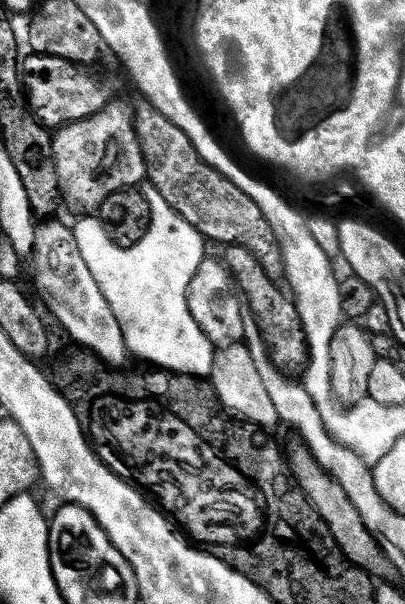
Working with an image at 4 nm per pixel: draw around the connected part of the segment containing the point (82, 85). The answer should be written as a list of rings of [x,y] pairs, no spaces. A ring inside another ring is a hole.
[[[38,54],[26,55],[20,61],[20,77],[27,98],[27,107],[49,130],[58,130],[66,124],[89,118],[108,107],[109,99],[103,88],[90,76],[90,71],[65,58]]]

